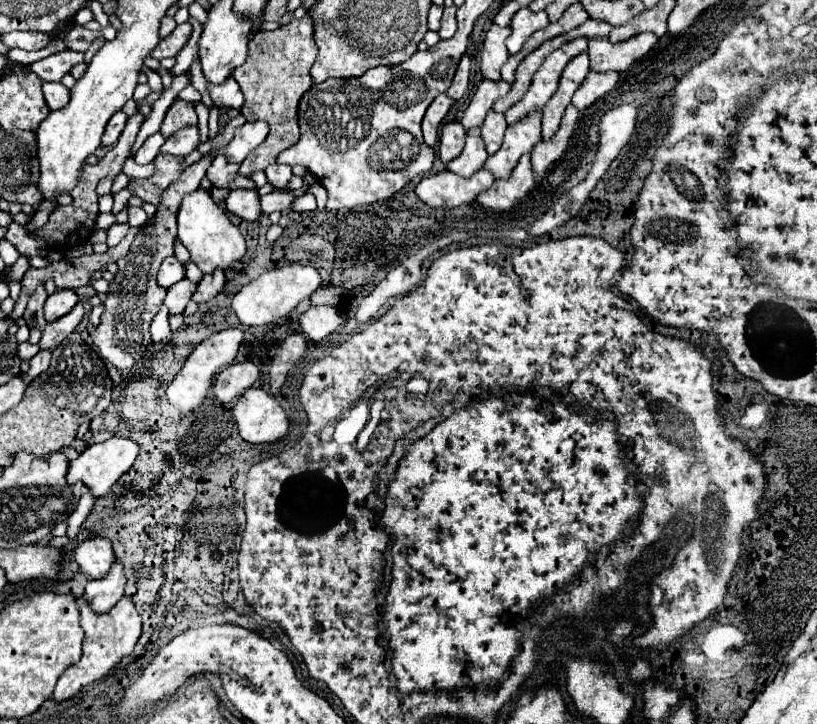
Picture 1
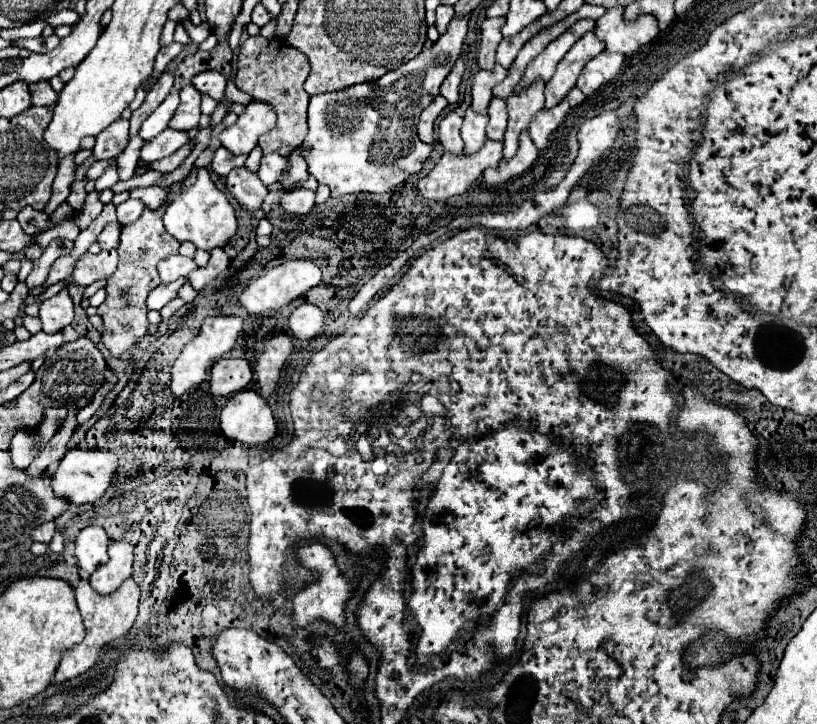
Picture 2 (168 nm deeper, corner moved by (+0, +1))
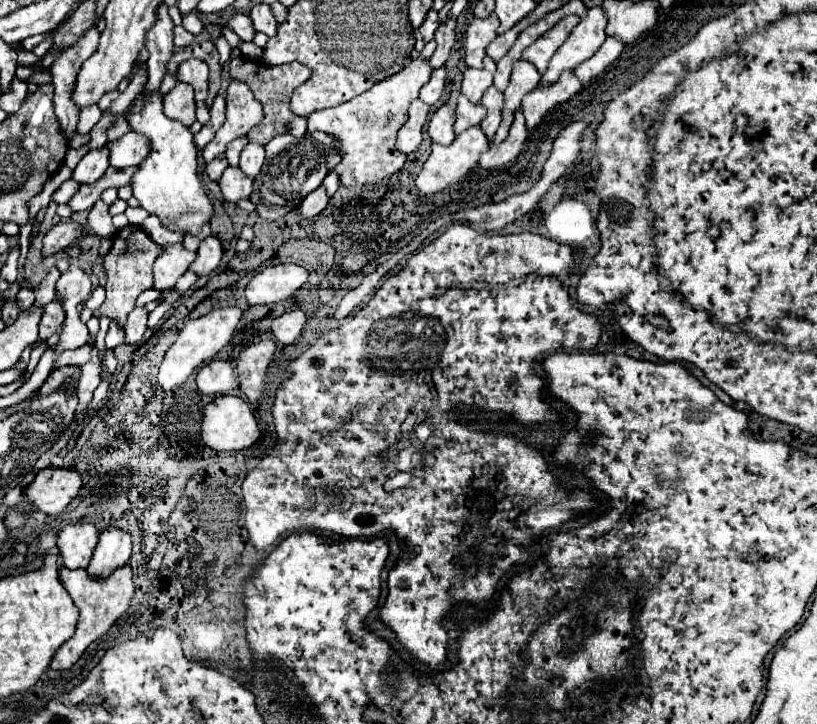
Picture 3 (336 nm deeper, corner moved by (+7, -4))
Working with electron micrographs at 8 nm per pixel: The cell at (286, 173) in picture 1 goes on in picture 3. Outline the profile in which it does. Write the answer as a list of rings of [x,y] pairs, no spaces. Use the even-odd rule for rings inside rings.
[[[248,143],[240,153],[240,169],[254,179],[260,173],[264,159],[264,147],[258,143]]]

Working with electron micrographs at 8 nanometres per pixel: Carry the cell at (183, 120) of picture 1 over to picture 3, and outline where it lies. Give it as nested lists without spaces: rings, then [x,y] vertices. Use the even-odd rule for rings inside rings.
[[[178,81],[176,87],[164,97],[164,115],[174,121],[180,121],[186,127],[196,121],[194,109],[194,89],[190,89],[190,85],[186,83]]]

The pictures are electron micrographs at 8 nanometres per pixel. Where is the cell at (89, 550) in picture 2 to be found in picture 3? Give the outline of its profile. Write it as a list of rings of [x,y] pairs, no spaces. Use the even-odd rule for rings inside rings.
[[[90,523],[66,525],[56,539],[64,567],[68,569],[86,569],[92,557],[94,545],[98,543],[98,529]]]

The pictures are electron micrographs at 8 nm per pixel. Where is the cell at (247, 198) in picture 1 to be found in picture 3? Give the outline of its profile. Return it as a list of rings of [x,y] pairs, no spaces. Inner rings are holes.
[[[228,167],[218,181],[224,197],[232,203],[238,203],[240,199],[248,199],[252,193],[252,179],[242,173],[240,167]]]

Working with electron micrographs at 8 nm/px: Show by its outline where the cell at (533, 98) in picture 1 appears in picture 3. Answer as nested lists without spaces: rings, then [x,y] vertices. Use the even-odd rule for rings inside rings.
[[[566,15],[564,19],[560,19],[554,25],[554,29],[546,31],[542,37],[538,37],[538,41],[534,41],[530,47],[526,47],[522,51],[522,59],[534,63],[534,67],[538,69],[538,73],[546,73],[550,57],[566,41],[566,37],[578,25],[578,21],[580,21],[578,15]]]

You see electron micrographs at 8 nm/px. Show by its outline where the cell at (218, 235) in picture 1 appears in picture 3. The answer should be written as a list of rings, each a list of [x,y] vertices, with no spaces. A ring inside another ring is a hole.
[[[142,91],[132,99],[130,113],[128,113],[128,125],[132,131],[148,137],[150,141],[150,153],[146,161],[142,161],[130,181],[132,195],[138,199],[140,207],[146,209],[150,215],[160,217],[160,221],[170,229],[182,229],[186,233],[198,233],[202,223],[210,221],[214,211],[212,203],[202,189],[202,183],[196,175],[196,145],[194,135],[188,131],[188,127],[178,125],[178,121],[168,119],[162,113],[162,93],[156,91]]]

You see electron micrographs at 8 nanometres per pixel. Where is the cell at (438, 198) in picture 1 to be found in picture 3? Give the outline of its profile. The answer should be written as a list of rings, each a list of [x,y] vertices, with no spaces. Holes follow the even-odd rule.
[[[474,125],[474,129],[466,129],[460,135],[456,135],[456,139],[450,145],[432,143],[432,153],[416,179],[416,187],[420,189],[422,195],[434,195],[434,193],[442,191],[444,187],[458,183],[478,163],[480,153],[486,149],[488,149],[488,137],[482,133],[482,129],[478,125]]]

